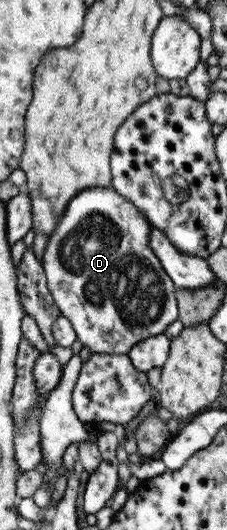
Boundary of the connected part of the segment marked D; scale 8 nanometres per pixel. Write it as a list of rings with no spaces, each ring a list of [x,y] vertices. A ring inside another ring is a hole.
[[[112,186],[106,188],[90,187],[82,190],[82,192],[79,192],[70,200],[54,229],[53,235],[50,235],[47,239],[47,245],[44,249],[44,254],[42,254],[41,263],[47,278],[48,291],[52,295],[56,306],[60,309],[61,315],[70,320],[72,328],[74,328],[77,334],[77,339],[82,342],[84,347],[89,348],[92,353],[127,354],[134,344],[138,344],[138,341],[164,333],[168,325],[179,318],[177,298],[175,295],[177,288],[171,278],[166,274],[158,257],[150,248],[149,238],[151,228],[152,224],[149,224],[148,219],[138,208],[127,198],[120,196]]]

